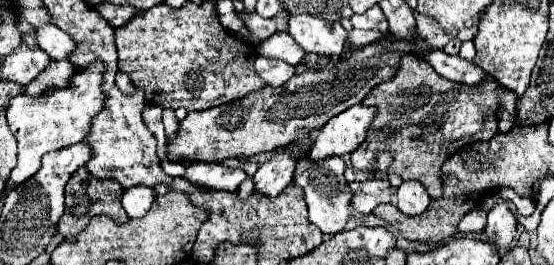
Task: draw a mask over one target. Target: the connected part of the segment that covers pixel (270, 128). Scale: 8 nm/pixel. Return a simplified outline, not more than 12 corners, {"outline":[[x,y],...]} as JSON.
{"outline":[[389,36],[333,68],[189,112],[167,158],[223,162],[283,148],[297,130],[393,78]]}

